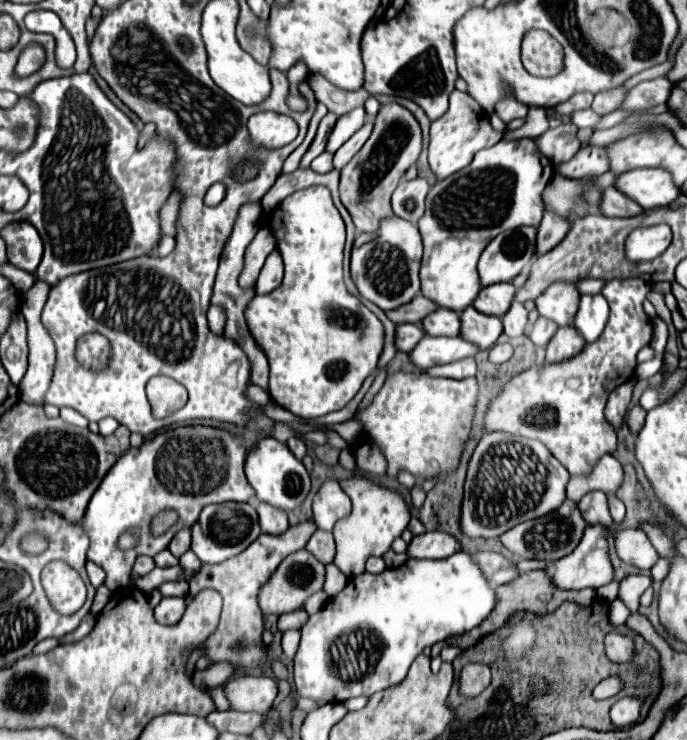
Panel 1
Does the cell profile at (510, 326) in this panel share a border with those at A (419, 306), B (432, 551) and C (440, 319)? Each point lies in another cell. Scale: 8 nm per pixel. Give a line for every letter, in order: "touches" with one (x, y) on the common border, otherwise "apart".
A: apart
B: apart
C: apart

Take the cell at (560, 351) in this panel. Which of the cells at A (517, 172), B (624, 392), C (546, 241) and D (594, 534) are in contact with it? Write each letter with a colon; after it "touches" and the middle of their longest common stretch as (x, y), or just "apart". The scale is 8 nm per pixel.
A: apart
B: apart
C: apart
D: apart

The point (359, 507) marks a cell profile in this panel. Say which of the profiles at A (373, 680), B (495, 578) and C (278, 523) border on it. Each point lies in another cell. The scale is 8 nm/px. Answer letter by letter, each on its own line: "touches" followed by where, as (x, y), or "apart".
A: touches (357, 575)
B: apart
C: apart

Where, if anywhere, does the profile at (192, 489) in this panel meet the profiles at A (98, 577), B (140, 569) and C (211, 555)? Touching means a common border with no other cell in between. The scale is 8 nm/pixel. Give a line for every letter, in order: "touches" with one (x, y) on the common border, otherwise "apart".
A: touches (99, 567)
B: touches (135, 560)
C: touches (218, 503)

